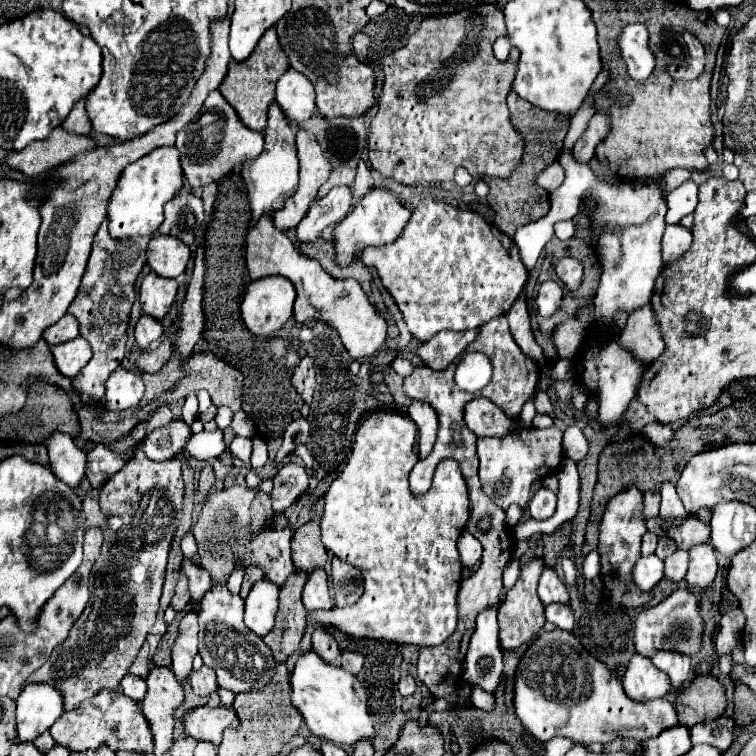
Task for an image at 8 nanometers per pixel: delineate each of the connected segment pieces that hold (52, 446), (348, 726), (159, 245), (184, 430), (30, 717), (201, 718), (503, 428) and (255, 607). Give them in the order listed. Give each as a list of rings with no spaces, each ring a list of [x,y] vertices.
[[[49,434],[43,442],[49,454],[49,468],[51,472],[65,482],[67,486],[75,488],[85,478],[85,452],[75,444],[69,434]]]
[[[309,650],[297,660],[291,674],[291,700],[303,714],[313,736],[335,742],[337,746],[355,746],[361,740],[373,740],[375,728],[367,710],[367,694],[363,684],[341,666],[329,666]]]
[[[155,234],[149,242],[147,264],[155,274],[163,278],[177,278],[179,274],[183,274],[189,258],[191,258],[189,246],[171,236]]]
[[[173,420],[171,424],[157,428],[149,436],[145,436],[141,446],[149,460],[161,462],[173,458],[189,442],[191,436],[193,432],[183,420]]]
[[[29,684],[17,698],[17,742],[33,742],[63,714],[63,698],[49,684]]]
[[[199,706],[185,714],[185,732],[195,740],[205,740],[215,746],[221,744],[223,732],[227,728],[237,728],[239,718],[231,708],[225,706]]]
[[[473,398],[465,404],[465,424],[477,438],[505,436],[515,430],[515,422],[487,398]]]
[[[259,580],[245,600],[245,624],[251,632],[265,636],[275,626],[279,588],[269,580]]]

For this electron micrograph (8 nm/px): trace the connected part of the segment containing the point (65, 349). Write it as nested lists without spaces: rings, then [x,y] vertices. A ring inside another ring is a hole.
[[[77,336],[65,344],[55,344],[51,346],[51,352],[57,370],[67,378],[75,378],[79,370],[91,360],[91,346],[83,336]]]

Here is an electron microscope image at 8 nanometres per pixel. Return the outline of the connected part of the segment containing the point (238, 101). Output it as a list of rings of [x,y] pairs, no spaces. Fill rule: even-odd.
[[[269,28],[261,36],[257,48],[251,52],[249,60],[245,60],[245,62],[231,60],[231,72],[227,72],[227,80],[223,80],[219,90],[225,96],[225,100],[235,108],[235,112],[239,114],[241,122],[247,128],[251,128],[255,132],[263,132],[267,126],[267,110],[275,102],[275,82],[287,70],[289,70],[289,60],[285,56],[285,52],[279,48],[275,28]]]

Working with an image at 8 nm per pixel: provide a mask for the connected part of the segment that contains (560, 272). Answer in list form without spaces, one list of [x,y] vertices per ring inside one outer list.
[[[561,258],[555,266],[555,272],[559,276],[559,280],[563,282],[563,286],[569,292],[575,292],[581,286],[583,280],[583,264],[575,258]]]

